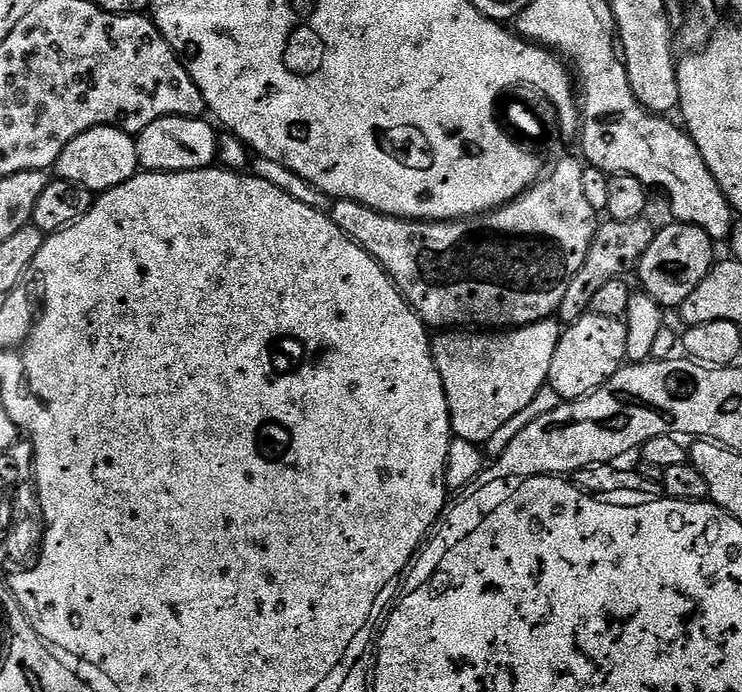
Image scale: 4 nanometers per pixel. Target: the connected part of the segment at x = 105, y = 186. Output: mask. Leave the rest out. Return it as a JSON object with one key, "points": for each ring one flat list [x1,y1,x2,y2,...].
{"points":[[91,128,62,150,58,162,54,165,57,177,66,182,74,182,93,194,108,192,114,186,122,186,131,176,141,171,136,142,131,132,120,128]]}

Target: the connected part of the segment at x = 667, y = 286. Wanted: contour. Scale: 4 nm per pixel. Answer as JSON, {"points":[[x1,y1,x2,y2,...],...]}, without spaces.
{"points":[[672,222,669,228,661,227,656,233,654,242,650,242,650,250,642,254,638,265,639,287,648,295,653,296,665,310,676,310,686,298,698,287,698,282,706,278,712,268,714,242,706,230,693,224]]}

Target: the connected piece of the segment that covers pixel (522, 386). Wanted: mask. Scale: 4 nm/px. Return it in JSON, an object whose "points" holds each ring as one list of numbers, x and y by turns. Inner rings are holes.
{"points":[[549,318,536,324,527,324,525,328,496,330,491,334,484,330,444,330,433,335,432,357,436,360,436,369,442,378,453,437,477,446,487,445,488,439,509,418,520,413,534,399,534,394,547,385,550,361,554,359,561,331,561,325]]}

